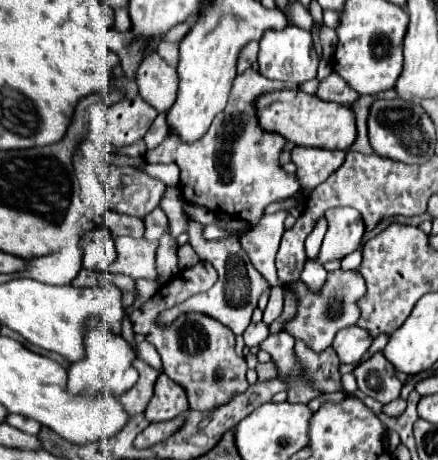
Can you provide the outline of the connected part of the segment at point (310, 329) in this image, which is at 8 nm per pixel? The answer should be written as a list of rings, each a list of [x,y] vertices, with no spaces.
[[[342,270],[328,274],[326,292],[322,292],[322,296],[314,296],[314,292],[306,292],[306,286],[302,282],[294,282],[294,284],[290,284],[290,288],[298,288],[302,300],[298,306],[298,320],[294,320],[294,324],[290,324],[290,328],[286,328],[286,332],[294,338],[304,340],[314,350],[328,348],[338,330],[356,324],[356,320],[358,320],[356,302],[366,292],[366,284],[356,272],[342,272]]]

